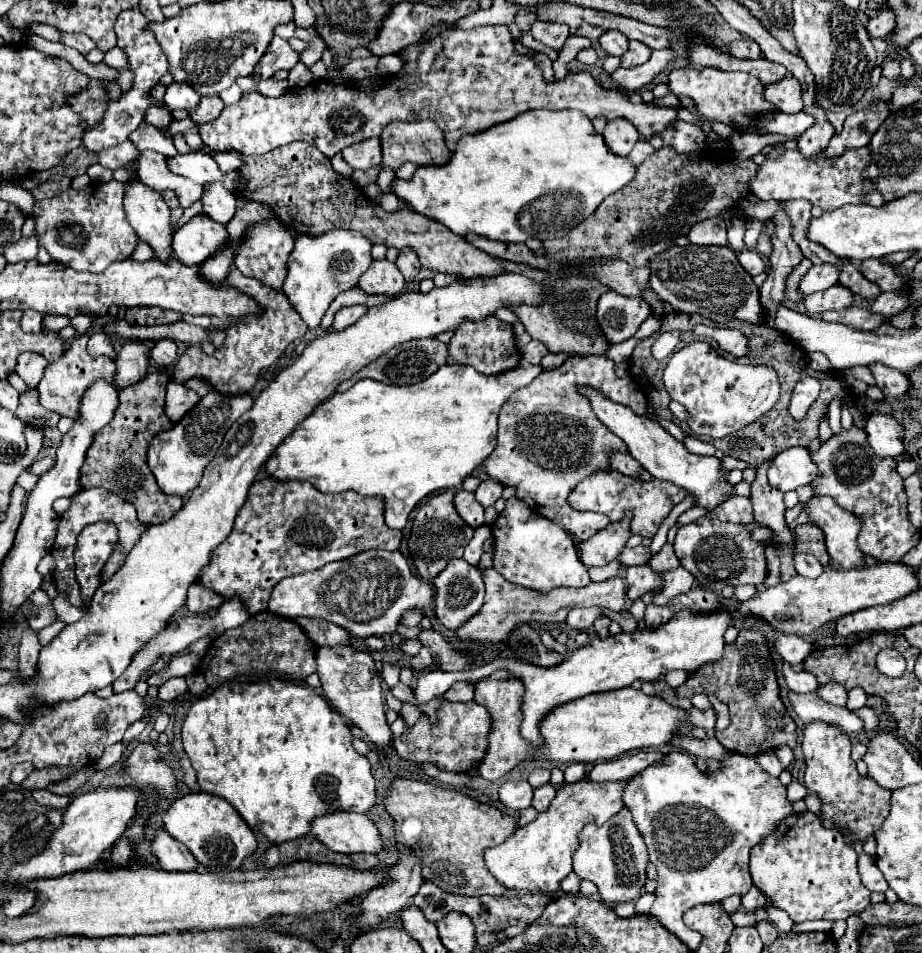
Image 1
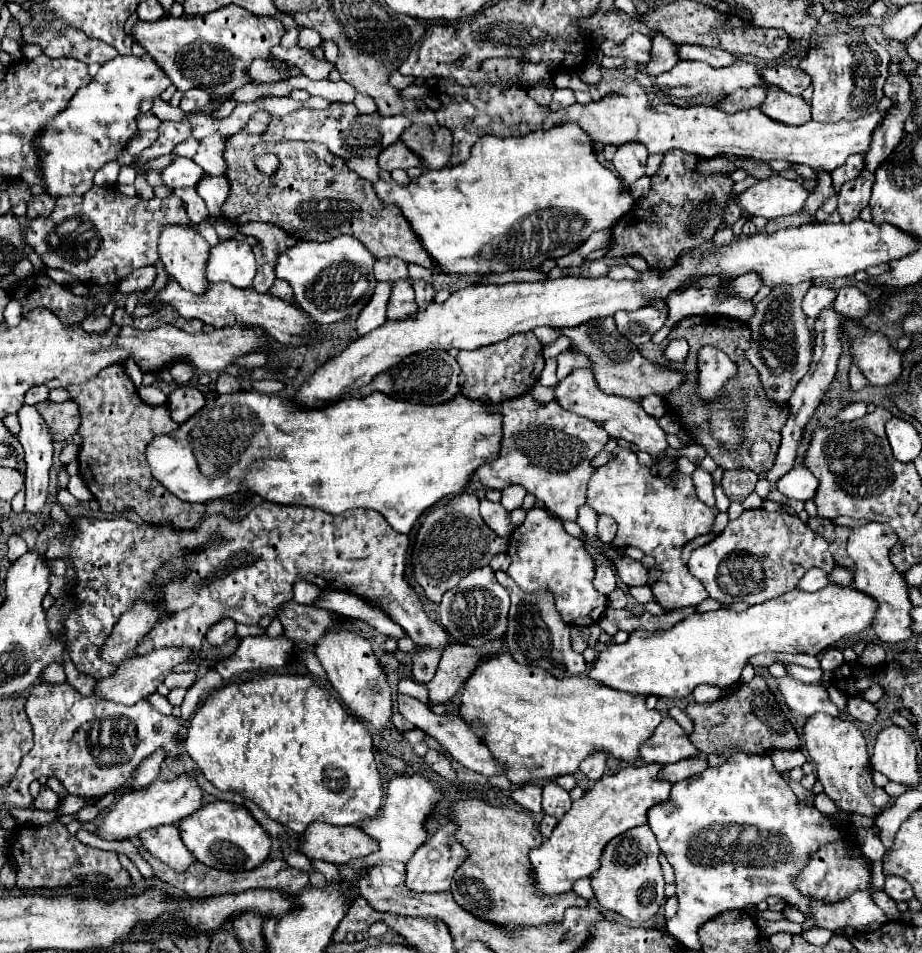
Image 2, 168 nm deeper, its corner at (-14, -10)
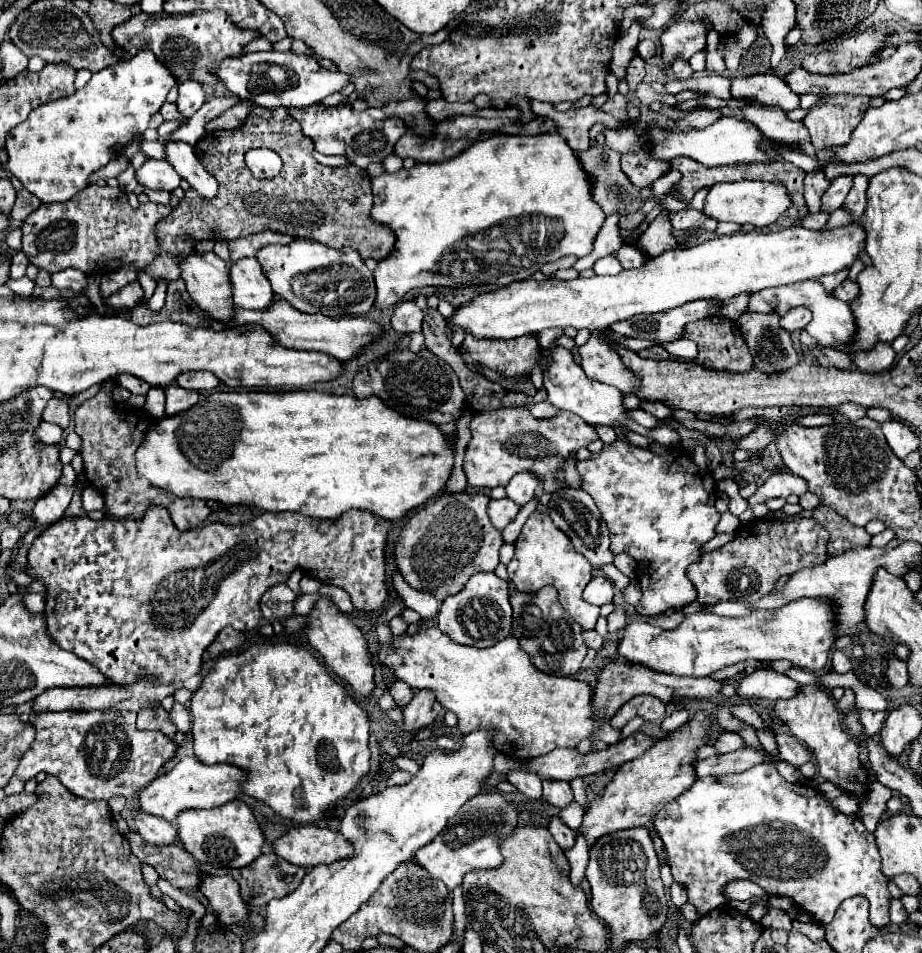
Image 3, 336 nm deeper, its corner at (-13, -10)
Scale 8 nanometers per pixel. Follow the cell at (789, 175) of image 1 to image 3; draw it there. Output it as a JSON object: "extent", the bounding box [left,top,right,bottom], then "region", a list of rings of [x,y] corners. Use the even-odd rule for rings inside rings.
{"extent":[702,181,792,229],"region":[[[736,181],[736,183],[716,183],[710,187],[702,213],[716,221],[730,223],[750,223],[758,229],[772,225],[788,207],[792,205],[788,191],[782,183],[764,183],[764,181]]]}

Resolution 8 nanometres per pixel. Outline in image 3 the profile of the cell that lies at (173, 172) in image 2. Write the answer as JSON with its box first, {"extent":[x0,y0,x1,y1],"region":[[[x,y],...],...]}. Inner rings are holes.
{"extent":[136,159,180,191],"region":[[[146,159],[146,163],[140,169],[136,169],[136,181],[146,189],[174,191],[180,185],[180,175],[172,169],[168,161]]]}

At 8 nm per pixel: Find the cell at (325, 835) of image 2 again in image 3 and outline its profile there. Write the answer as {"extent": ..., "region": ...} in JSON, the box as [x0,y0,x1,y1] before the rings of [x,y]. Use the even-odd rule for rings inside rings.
{"extent":[272,825,354,867],"region":[[[298,825],[272,843],[278,857],[298,867],[328,865],[350,857],[354,847],[338,833],[318,825]]]}

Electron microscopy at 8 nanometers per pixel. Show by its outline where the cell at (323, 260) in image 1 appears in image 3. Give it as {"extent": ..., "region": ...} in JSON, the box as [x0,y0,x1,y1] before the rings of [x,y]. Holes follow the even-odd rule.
{"extent":[256,239,376,317],"region":[[[294,239],[290,245],[266,245],[256,253],[256,259],[268,277],[276,297],[288,301],[294,309],[302,313],[324,313],[328,317],[358,317],[366,315],[376,301],[376,287],[374,287],[374,277],[372,271],[364,265],[362,257],[350,249],[344,247],[340,251],[324,247],[314,241],[306,239]]]}

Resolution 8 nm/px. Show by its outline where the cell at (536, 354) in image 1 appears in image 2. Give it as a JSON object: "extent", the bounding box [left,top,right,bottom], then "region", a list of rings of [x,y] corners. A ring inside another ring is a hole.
{"extent":[557,351,591,381],"region":[[[563,351],[557,355],[557,379],[559,381],[567,377],[567,373],[573,373],[575,369],[583,369],[583,367],[591,367],[591,361],[583,355],[577,355],[573,351]]]}

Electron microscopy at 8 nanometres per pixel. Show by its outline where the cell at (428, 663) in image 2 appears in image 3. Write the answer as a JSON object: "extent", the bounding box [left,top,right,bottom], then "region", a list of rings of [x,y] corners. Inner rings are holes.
{"extent":[378,627,620,759],"region":[[[430,627],[414,635],[396,635],[388,645],[378,643],[378,661],[388,667],[394,677],[406,681],[412,689],[430,689],[446,711],[456,713],[462,733],[472,733],[480,727],[494,727],[500,753],[514,759],[534,759],[550,753],[556,747],[576,747],[582,739],[602,739],[606,745],[614,745],[620,739],[620,731],[612,729],[608,721],[602,727],[596,725],[590,703],[592,693],[586,683],[572,677],[546,675],[534,669],[514,635],[506,637],[490,649],[476,649],[454,643],[438,627]]]}

